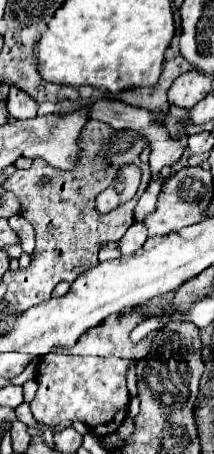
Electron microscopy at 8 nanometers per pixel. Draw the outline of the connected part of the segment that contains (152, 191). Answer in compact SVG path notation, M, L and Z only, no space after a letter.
M151 181L147 190L138 200L134 210L134 218L136 222L143 222L145 216L150 214L156 208L158 194L161 190L162 183Z

